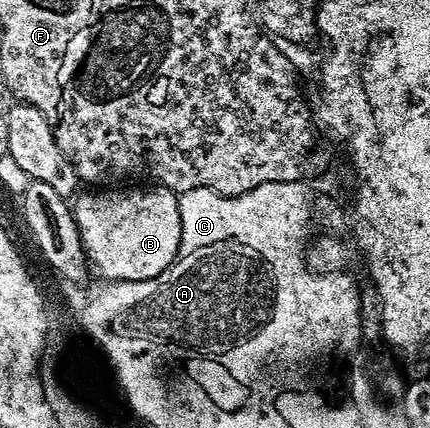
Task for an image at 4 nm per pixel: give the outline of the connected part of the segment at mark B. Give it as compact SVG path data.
M116 187L88 191L92 193L81 192L71 206L84 252L91 268L96 268L105 277L105 282L150 281L175 261L176 252L180 250L180 203L177 194L163 187L112 188Z

